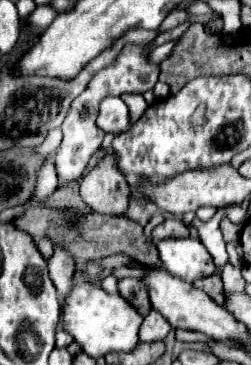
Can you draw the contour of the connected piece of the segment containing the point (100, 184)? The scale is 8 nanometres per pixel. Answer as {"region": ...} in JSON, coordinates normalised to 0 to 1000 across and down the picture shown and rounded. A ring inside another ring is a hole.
{"region":[[[446,414],[382,447],[319,496],[319,534],[367,578],[486,589],[518,551],[518,512],[470,458],[470,430]]]}

